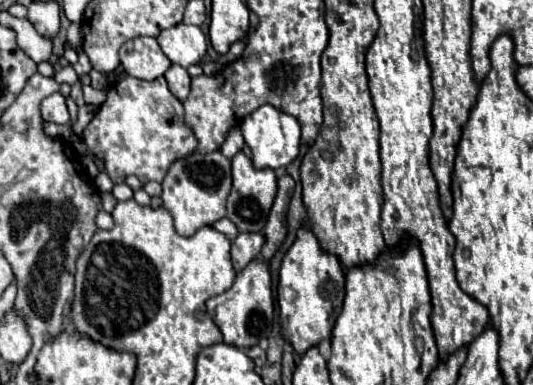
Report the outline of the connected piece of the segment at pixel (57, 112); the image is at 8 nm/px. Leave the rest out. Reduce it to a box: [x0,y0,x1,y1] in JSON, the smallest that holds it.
[41,94,69,124]

